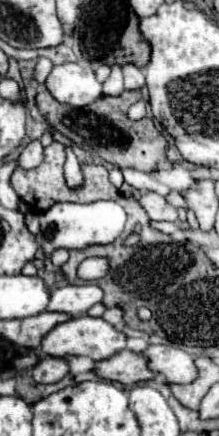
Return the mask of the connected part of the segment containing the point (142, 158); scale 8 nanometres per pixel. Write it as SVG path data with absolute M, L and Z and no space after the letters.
M41 90L37 94L37 108L45 116L45 120L55 126L65 138L75 142L77 146L97 152L103 160L115 164L117 168L135 168L141 172L155 172L155 170L171 170L173 162L167 158L167 140L155 128L153 120L143 118L133 122L127 118L127 108L141 100L139 90L125 90L119 96L99 96L93 104L83 108L75 108L69 104L57 102L49 90Z

